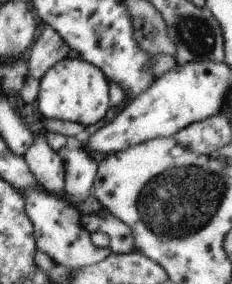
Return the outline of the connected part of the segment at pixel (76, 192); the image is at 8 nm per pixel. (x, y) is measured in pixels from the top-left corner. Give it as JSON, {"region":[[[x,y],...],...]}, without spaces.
{"region":[[[46,132],[48,146],[53,148],[66,167],[66,196],[77,207],[85,203],[95,189],[99,157],[86,150],[82,137],[65,137],[60,133]]]}

